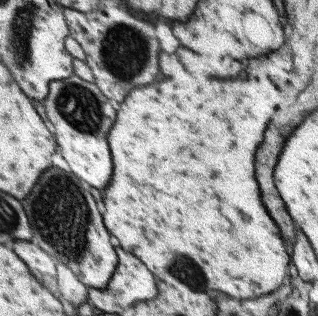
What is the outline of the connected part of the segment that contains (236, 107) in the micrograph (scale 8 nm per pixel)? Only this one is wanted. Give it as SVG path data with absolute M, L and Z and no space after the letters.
M193 19L195 23L191 27L195 27L195 35L199 35L199 45L203 49L203 53L197 53L189 47L179 47L174 54L168 55L163 53L163 74L166 79L147 87L137 87L131 91L131 95L127 95L125 103L119 107L119 119L115 121L115 131L111 131L111 151L115 151L115 183L111 183L111 187L107 187L105 191L105 213L107 215L107 227L111 227L111 235L115 235L121 243L121 247L127 253L133 253L137 259L141 259L161 281L171 283L177 287L177 281L187 283L193 291L205 291L205 289L217 289L223 291L231 297L237 299L255 299L261 295L267 295L275 291L283 279L287 277L287 267L291 263L291 257L279 237L279 227L275 225L275 221L269 217L265 205L261 203L261 193L259 193L259 185L255 179L255 151L263 141L263 133L271 121L271 117L277 111L277 103L281 101L281 95L277 91L277 87L271 81L265 79L231 79L231 81L219 81L211 75L207 75L207 61L221 61L221 59L233 59L231 55L227 55L225 49L235 49L229 47L229 39L221 39L225 33L225 27L215 27L211 23L205 23L203 19Z

